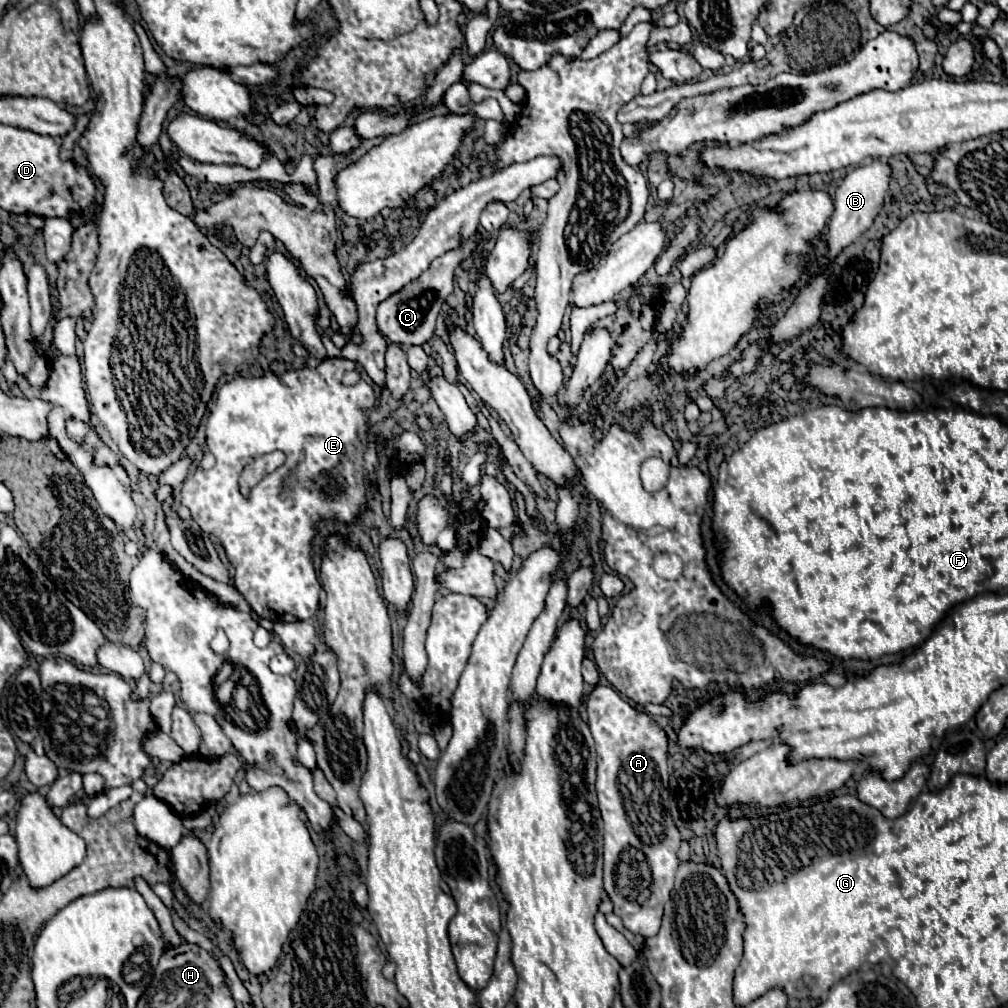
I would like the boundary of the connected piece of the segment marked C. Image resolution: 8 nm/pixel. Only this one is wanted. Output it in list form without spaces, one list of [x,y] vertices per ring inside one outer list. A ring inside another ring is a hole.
[[[475,232],[473,236],[463,240],[455,250],[447,250],[443,256],[435,258],[431,262],[431,266],[419,278],[415,278],[413,282],[403,286],[397,294],[391,294],[387,300],[383,300],[377,308],[377,326],[379,326],[381,334],[385,338],[389,338],[393,344],[401,346],[401,348],[403,346],[413,346],[413,344],[423,346],[433,336],[437,316],[441,314],[445,300],[453,292],[453,272],[455,272],[455,268],[461,266],[463,260],[471,258],[471,254],[479,246],[479,242],[481,242],[481,234]]]

